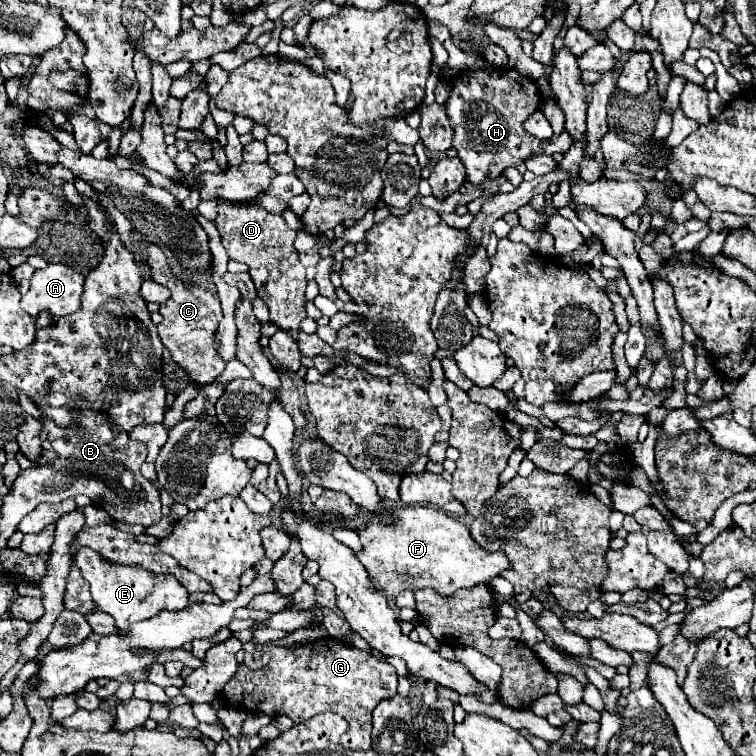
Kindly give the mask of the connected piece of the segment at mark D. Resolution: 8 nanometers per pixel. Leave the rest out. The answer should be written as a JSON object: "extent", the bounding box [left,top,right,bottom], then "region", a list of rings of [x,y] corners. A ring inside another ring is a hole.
{"extent":[215,200,307,338],"region":[[[219,200],[219,214],[215,218],[215,224],[229,258],[245,262],[249,266],[257,296],[269,306],[271,322],[279,324],[281,330],[291,332],[295,338],[295,334],[299,332],[299,324],[307,318],[305,266],[297,260],[297,250],[293,246],[297,232],[287,226],[283,216],[271,214],[255,202],[231,204],[227,200]]]}

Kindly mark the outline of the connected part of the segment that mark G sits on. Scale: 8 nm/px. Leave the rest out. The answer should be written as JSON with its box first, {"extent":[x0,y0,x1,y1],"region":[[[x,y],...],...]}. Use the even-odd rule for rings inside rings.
{"extent":[221,636,397,750],"region":[[[327,636],[295,648],[271,646],[271,660],[259,670],[249,670],[239,664],[235,678],[223,688],[221,698],[227,706],[261,712],[271,718],[287,716],[295,724],[319,712],[335,712],[347,718],[349,732],[343,734],[343,746],[351,750],[371,748],[371,712],[381,700],[397,694],[397,672],[387,662],[377,662],[369,652],[355,646],[339,644]]]}

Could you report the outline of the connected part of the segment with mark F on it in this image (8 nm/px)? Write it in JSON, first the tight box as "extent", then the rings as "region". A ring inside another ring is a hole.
{"extent":[357,506,511,598],"region":[[[407,506],[407,508],[395,510],[391,522],[369,524],[367,528],[359,530],[357,534],[365,546],[357,554],[357,558],[365,566],[375,588],[383,590],[383,594],[387,594],[387,598],[395,598],[403,590],[419,590],[419,588],[435,588],[435,590],[439,590],[439,594],[451,594],[459,588],[473,588],[477,584],[491,586],[493,578],[501,576],[503,570],[511,568],[511,560],[507,558],[507,554],[503,550],[489,552],[489,550],[481,548],[471,538],[469,528],[465,524],[461,524],[459,520],[455,520],[439,510],[427,508],[427,506]]]}

